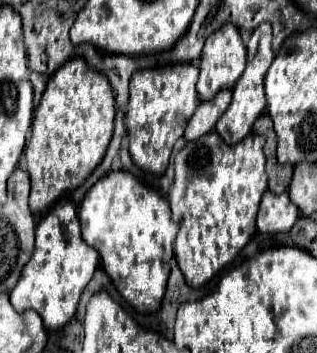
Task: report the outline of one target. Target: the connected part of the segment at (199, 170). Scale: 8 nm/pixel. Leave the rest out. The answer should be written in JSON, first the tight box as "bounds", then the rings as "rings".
{"bounds":[168,131,267,283],"rings":[[[209,131],[203,137],[185,143],[183,149],[177,153],[174,160],[175,178],[168,201],[173,220],[179,223],[179,233],[175,239],[175,257],[181,273],[189,283],[211,281],[225,265],[229,265],[239,255],[239,251],[255,233],[255,217],[261,197],[267,191],[263,145],[265,137],[259,133],[249,133],[243,141],[229,147],[215,131]]]}

